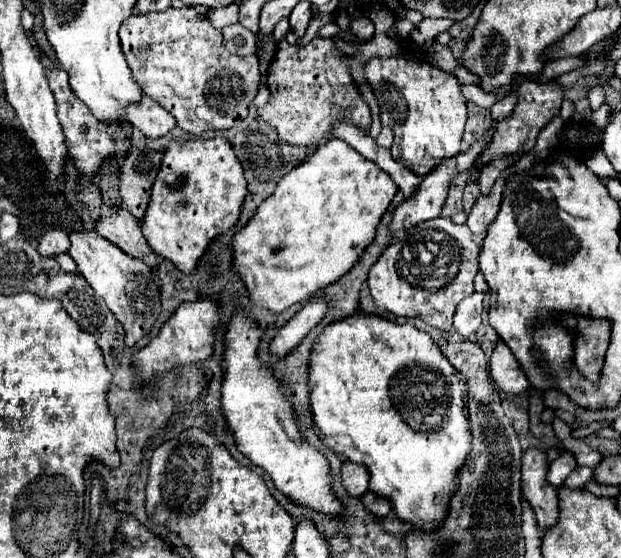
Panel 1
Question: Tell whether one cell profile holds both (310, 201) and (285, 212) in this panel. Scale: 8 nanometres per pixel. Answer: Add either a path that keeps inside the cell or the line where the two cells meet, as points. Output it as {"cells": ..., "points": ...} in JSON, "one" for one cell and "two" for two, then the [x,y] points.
{"cells":"one","points":[[298,214]]}

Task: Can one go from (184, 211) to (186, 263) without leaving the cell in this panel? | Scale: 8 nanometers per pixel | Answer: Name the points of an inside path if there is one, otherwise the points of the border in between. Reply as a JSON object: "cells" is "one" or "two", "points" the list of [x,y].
{"cells":"one","points":[[187,242]]}

